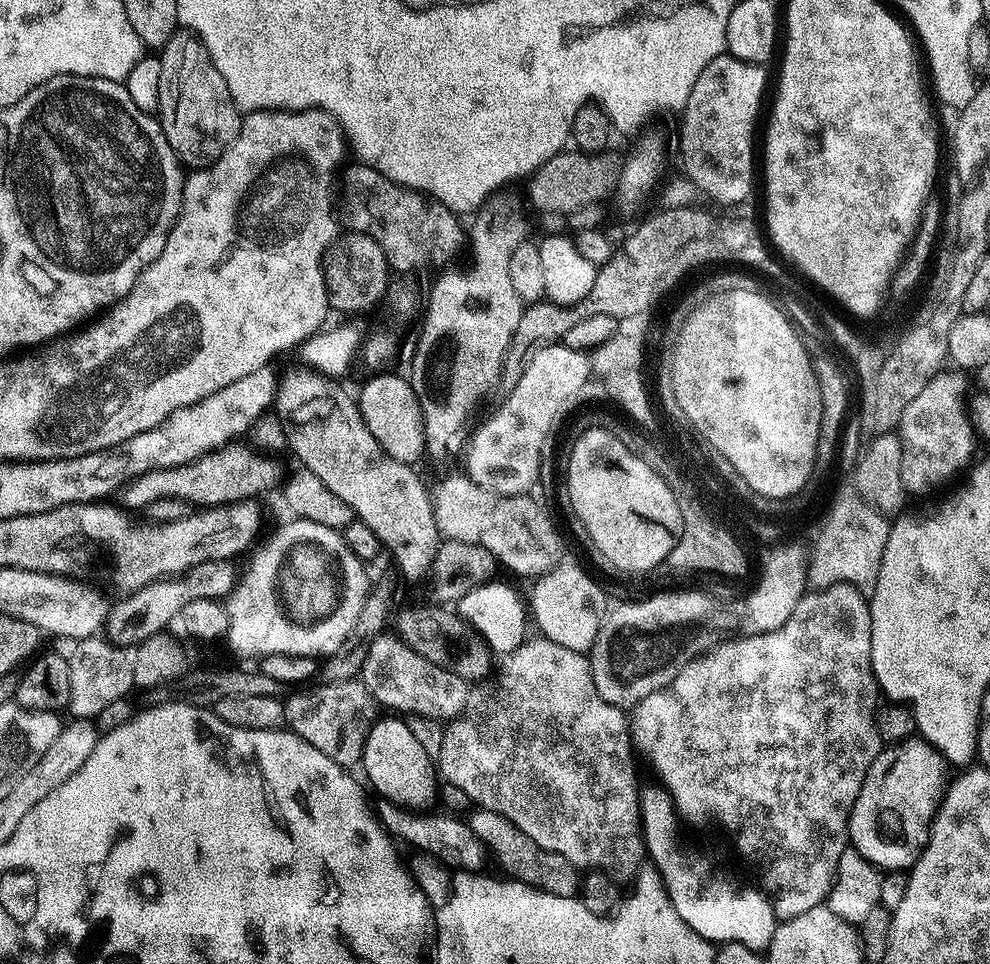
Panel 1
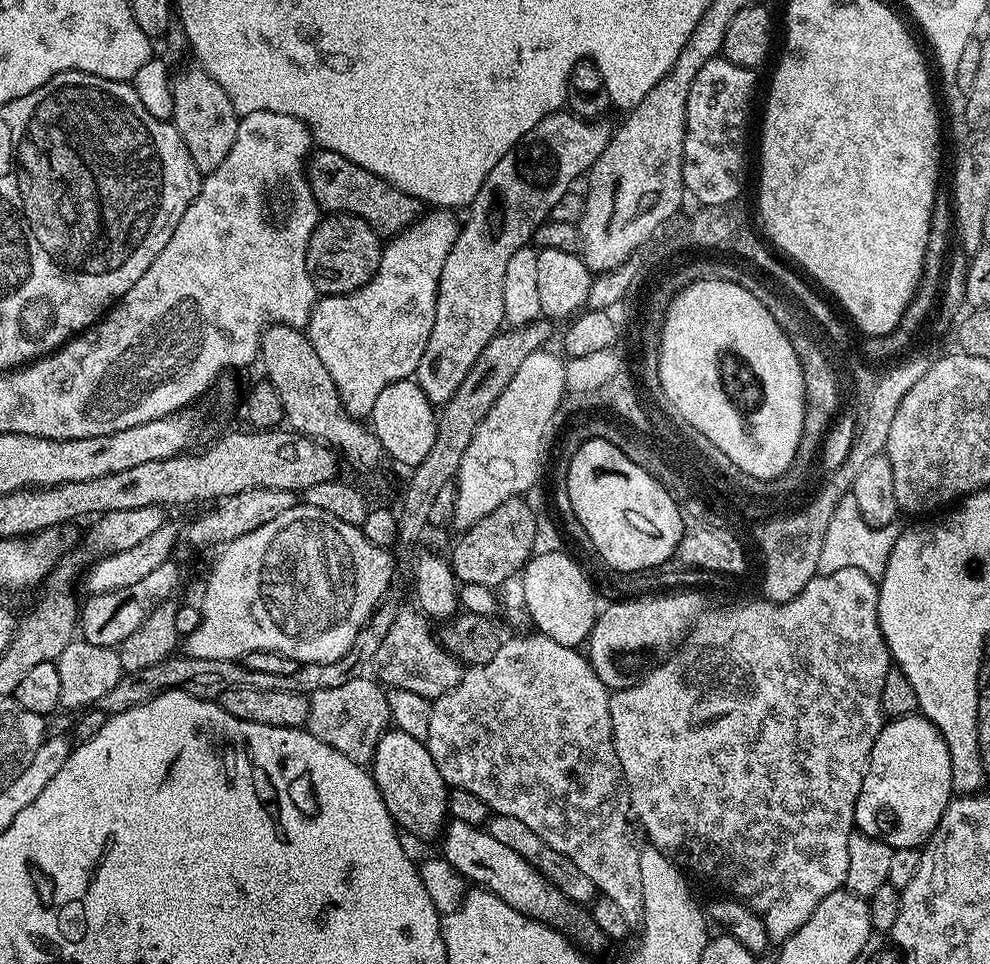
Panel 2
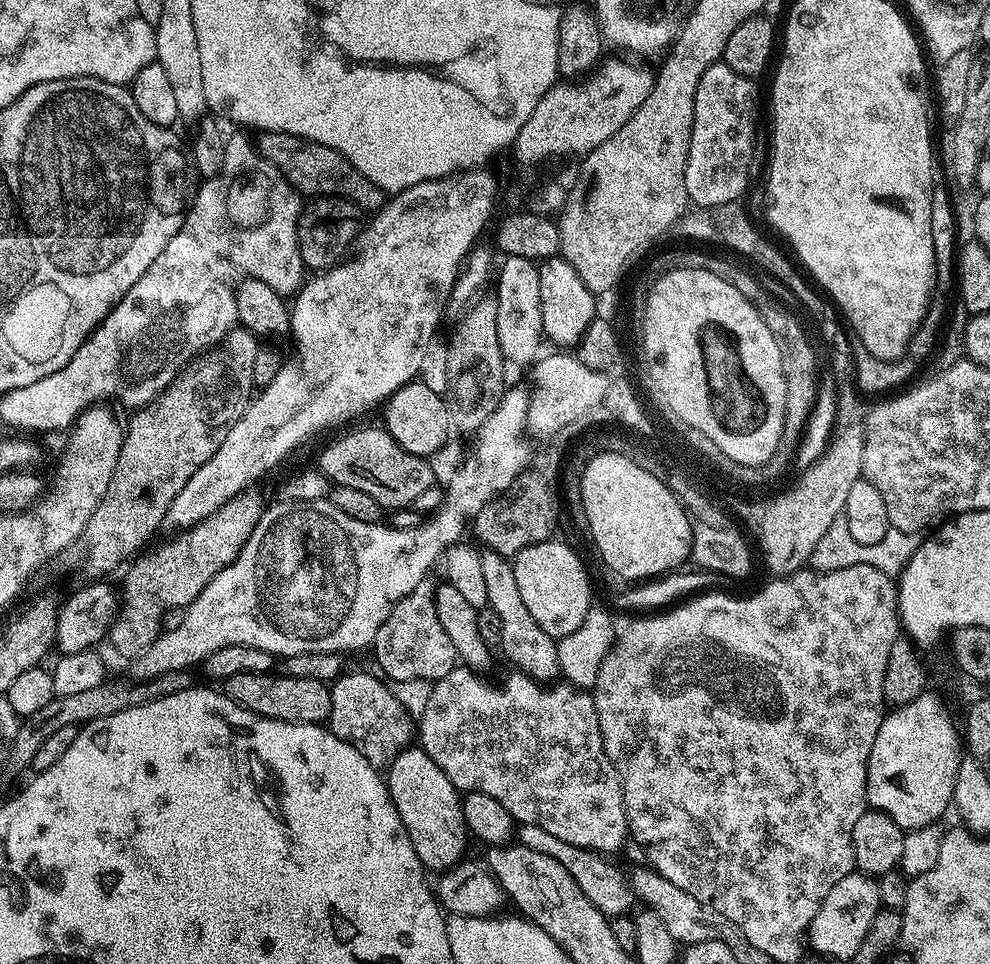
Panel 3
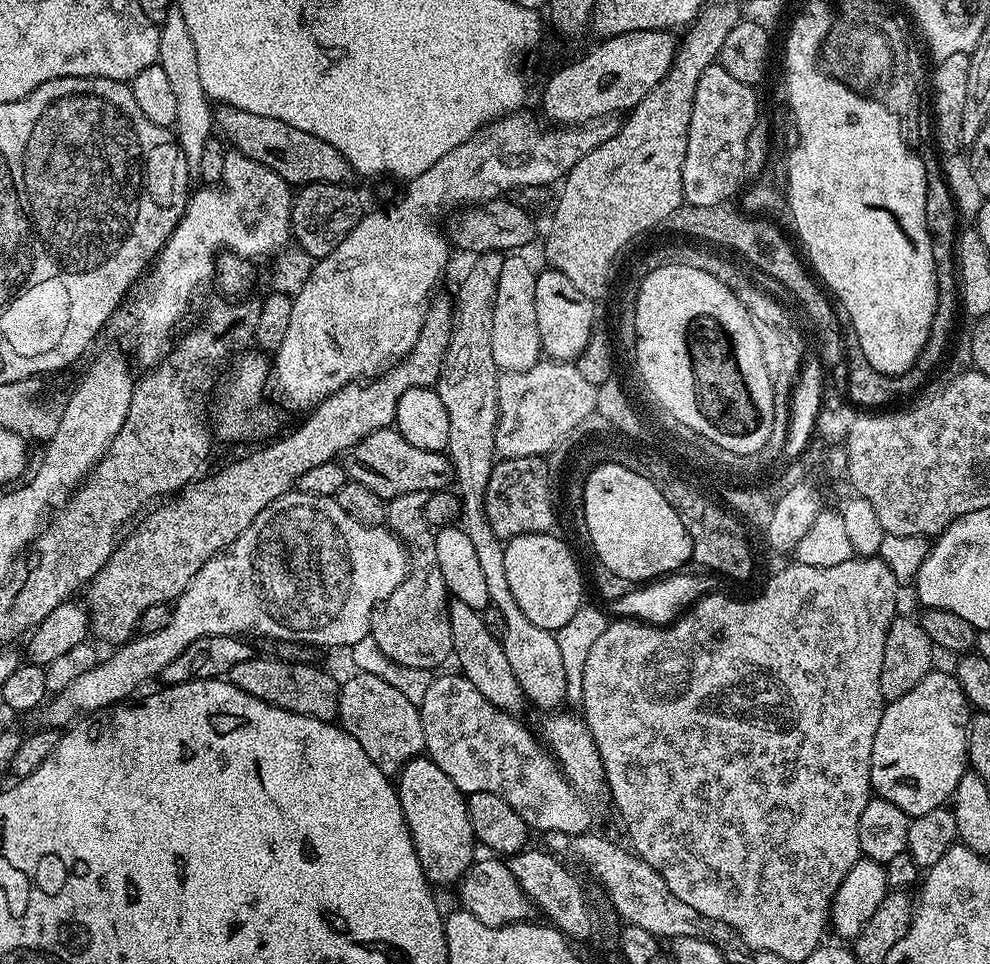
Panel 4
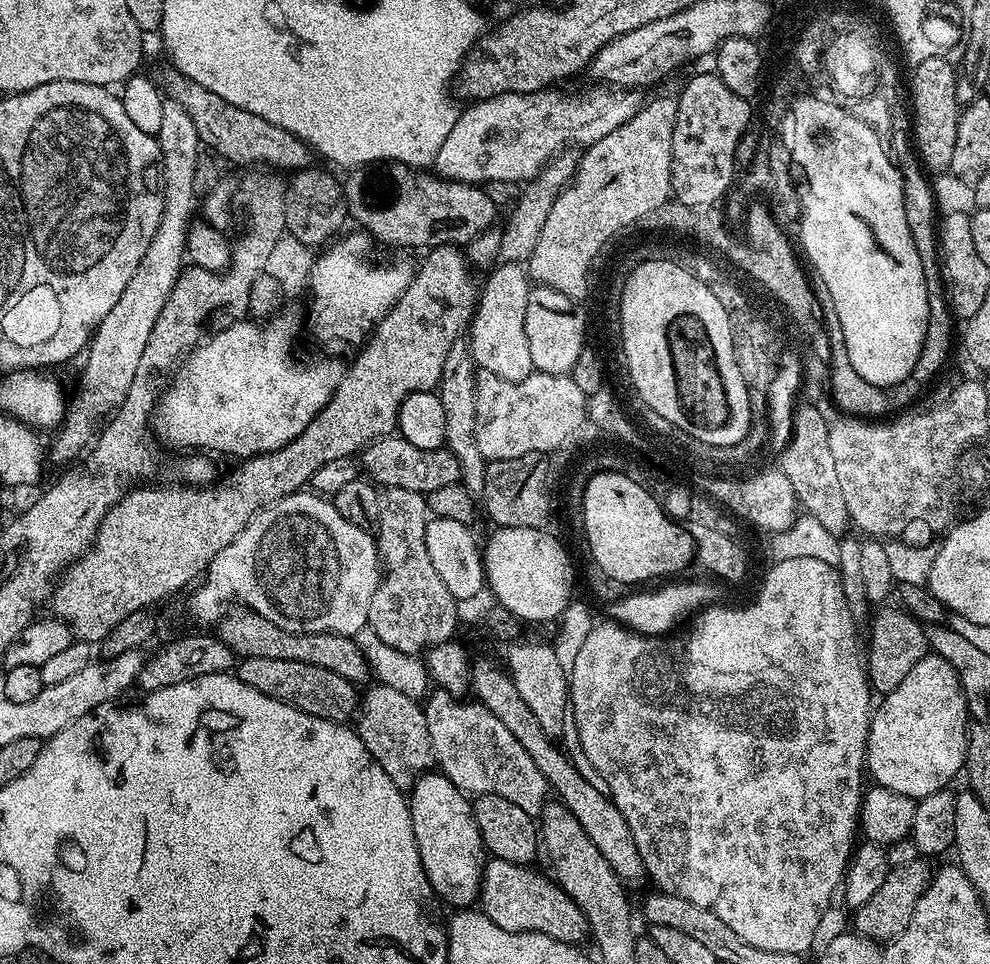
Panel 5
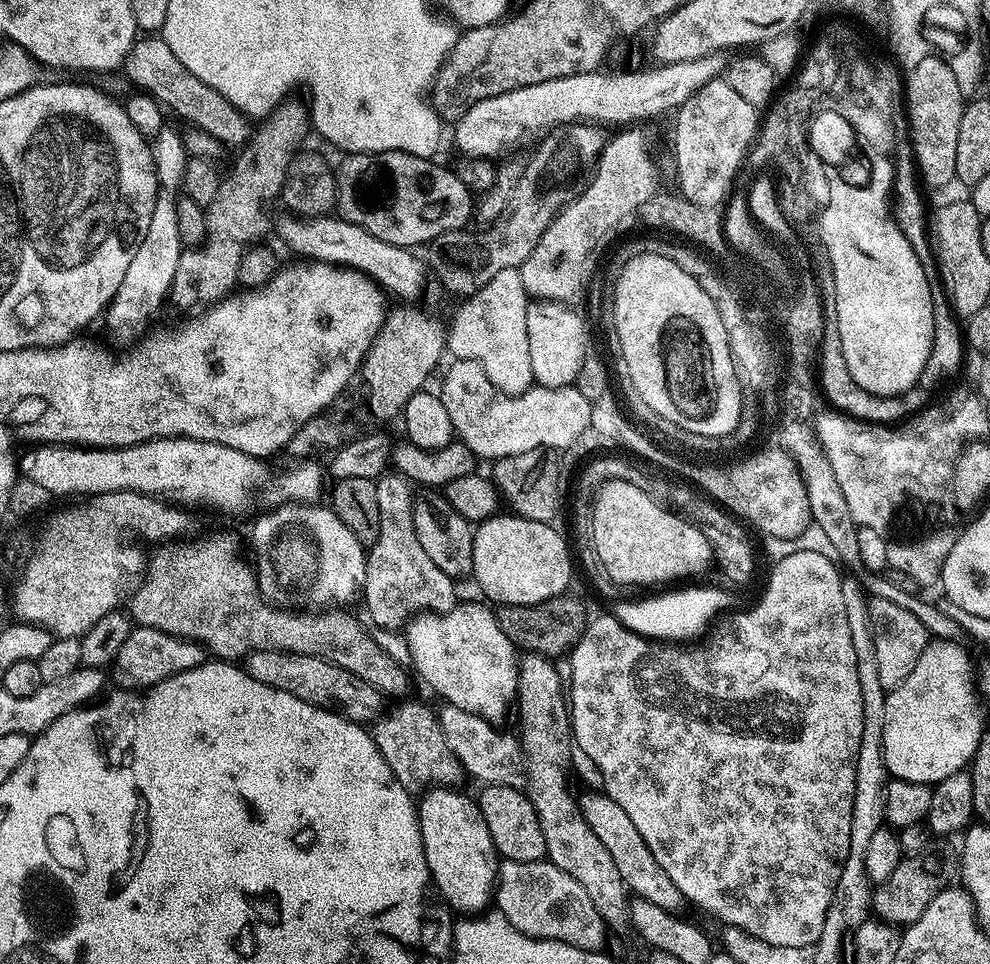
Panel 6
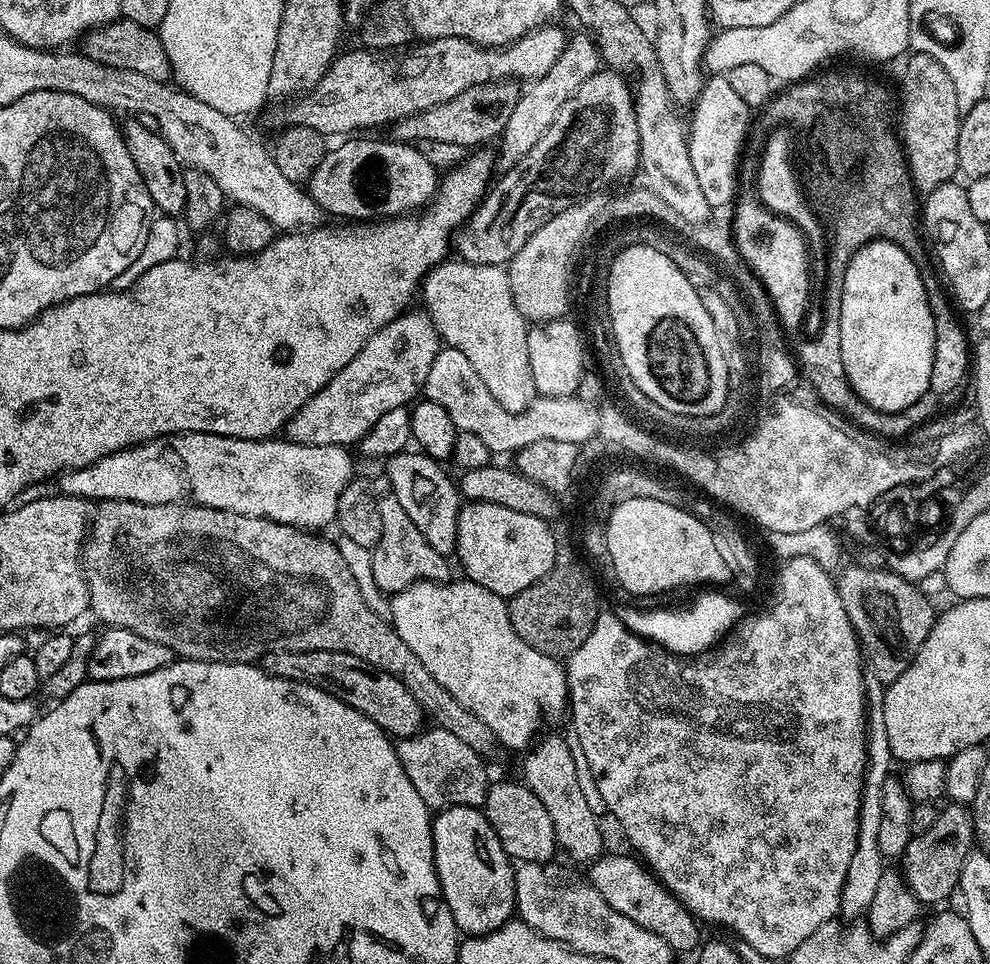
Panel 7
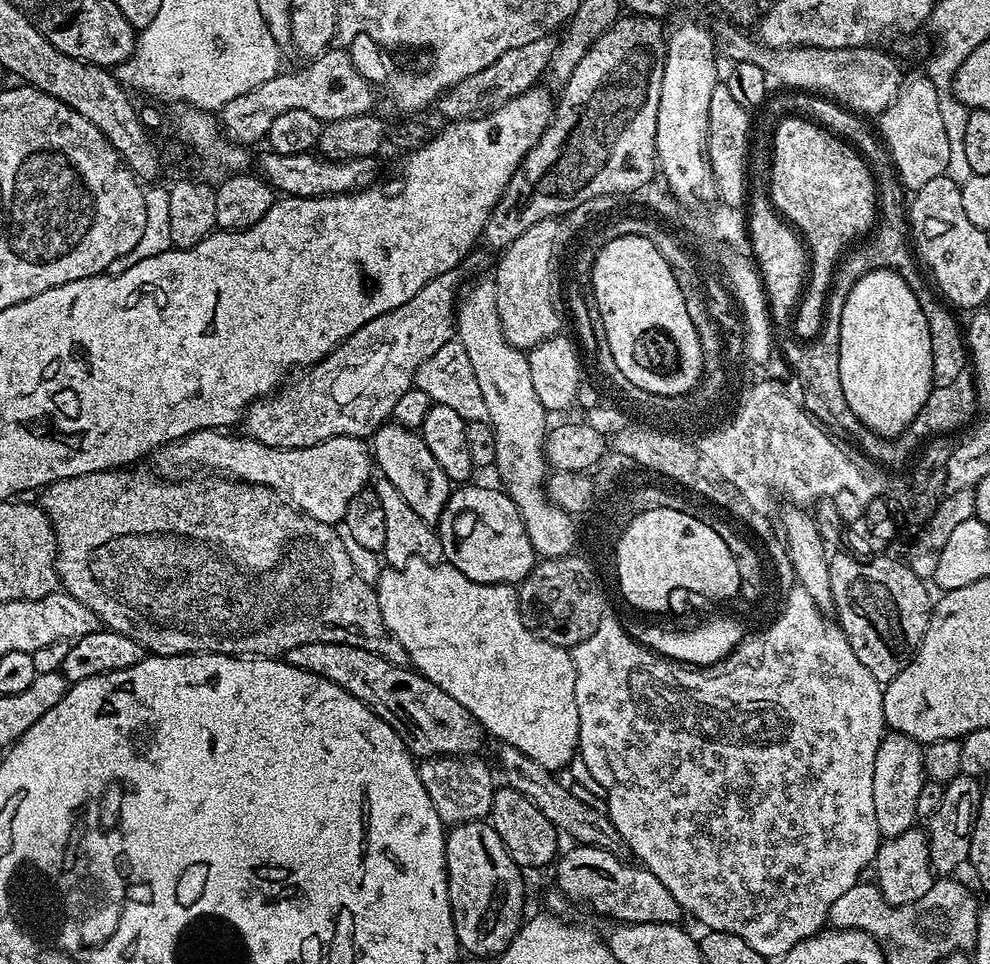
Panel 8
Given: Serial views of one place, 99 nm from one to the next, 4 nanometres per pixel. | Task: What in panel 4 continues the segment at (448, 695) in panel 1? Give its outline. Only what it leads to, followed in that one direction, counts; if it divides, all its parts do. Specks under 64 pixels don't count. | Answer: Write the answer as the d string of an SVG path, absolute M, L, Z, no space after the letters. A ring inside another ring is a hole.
M407 492L387 501L386 527L404 543L410 553L410 563L402 586L398 586L398 590L394 590L394 594L372 613L370 634L374 642L378 642L378 650L382 650L386 658L398 662L398 666L436 670L452 656L448 617L450 597L438 566L436 537L423 516L426 502L427 495L422 492Z

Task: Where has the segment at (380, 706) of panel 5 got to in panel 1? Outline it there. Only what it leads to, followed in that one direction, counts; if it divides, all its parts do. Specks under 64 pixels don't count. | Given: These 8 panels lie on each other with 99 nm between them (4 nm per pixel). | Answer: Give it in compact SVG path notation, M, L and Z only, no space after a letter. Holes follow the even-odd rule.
M359 678L333 684L319 683L317 687L310 692L295 691L298 693L284 700L284 723L298 734L298 738L310 742L314 750L322 750L326 758L349 770L355 769L355 764L357 767L364 759L366 738L378 719L378 705Z

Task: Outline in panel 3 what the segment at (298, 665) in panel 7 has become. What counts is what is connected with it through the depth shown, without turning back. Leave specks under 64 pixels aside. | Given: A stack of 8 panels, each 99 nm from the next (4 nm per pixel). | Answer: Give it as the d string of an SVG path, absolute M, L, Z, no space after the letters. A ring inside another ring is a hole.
M243 672L234 674L223 681L225 696L238 706L271 720L281 720L291 724L319 724L327 721L330 712L331 687L312 678L288 677L272 672Z

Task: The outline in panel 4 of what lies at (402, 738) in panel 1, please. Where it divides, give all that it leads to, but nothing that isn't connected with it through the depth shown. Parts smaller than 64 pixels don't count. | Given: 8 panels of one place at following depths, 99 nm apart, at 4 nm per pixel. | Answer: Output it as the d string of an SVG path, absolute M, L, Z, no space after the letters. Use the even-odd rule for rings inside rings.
M424 754L405 764L398 773L398 779L400 779L400 784L398 780L398 791L402 814L406 818L406 826L412 835L414 850L418 854L418 862L422 866L425 878L433 886L439 886L439 884L459 885L468 873L468 867L478 856L476 853L478 841L470 826L470 814L465 793L460 792L458 786L454 786L454 782L450 782L450 778L446 778L446 774L442 774L442 770L438 770L435 762L429 760Z

